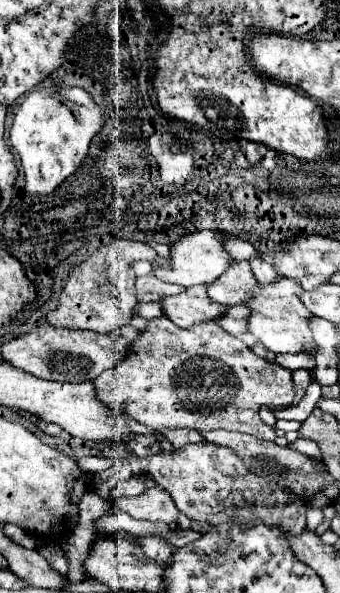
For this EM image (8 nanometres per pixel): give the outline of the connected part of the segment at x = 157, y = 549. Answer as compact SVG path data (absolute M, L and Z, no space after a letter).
M145 537L145 539L137 539L141 541L141 547L145 549L145 555L149 555L151 559L159 559L163 563L169 561L169 543L165 543L159 537Z

